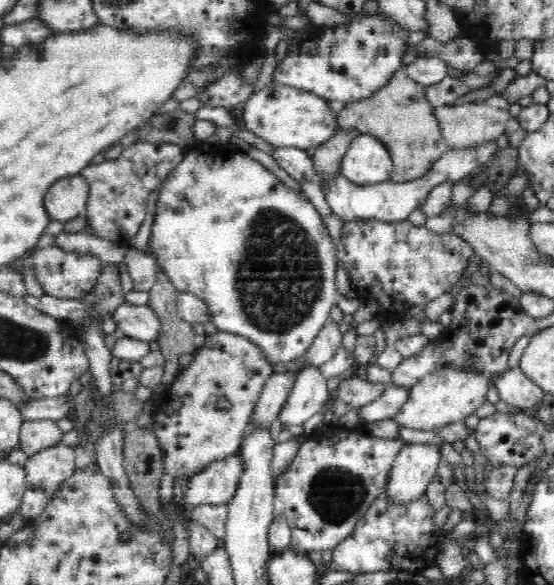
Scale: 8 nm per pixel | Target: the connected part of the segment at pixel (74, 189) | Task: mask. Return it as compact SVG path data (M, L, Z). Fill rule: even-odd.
M81 175L63 179L46 192L42 202L49 222L67 224L75 218L84 216L88 206L89 185Z

